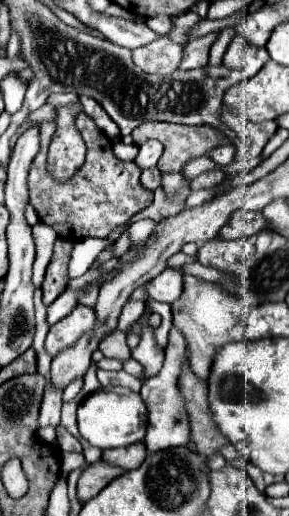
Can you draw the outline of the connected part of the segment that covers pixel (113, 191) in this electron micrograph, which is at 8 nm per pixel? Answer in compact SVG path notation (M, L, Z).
M85 115L76 116L76 128L79 129L85 145L87 145L87 159L81 171L71 181L57 183L47 171L47 149L49 141L56 131L54 122L41 122L39 127L39 141L41 149L31 163L27 187L29 187L29 201L35 207L39 219L55 227L59 237L63 239L87 239L87 237L101 237L105 239L113 233L119 225L127 223L135 213L143 211L153 203L153 191L145 189L139 181L141 169L135 163L119 161L113 153L113 143L97 129L97 125Z

